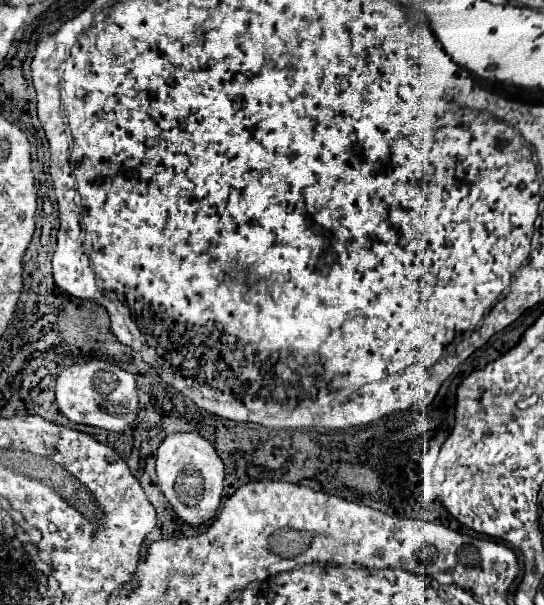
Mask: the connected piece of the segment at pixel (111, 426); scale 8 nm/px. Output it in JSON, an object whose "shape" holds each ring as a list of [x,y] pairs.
{"shape":[[[88,361],[64,369],[56,379],[56,401],[58,409],[72,423],[92,425],[108,431],[122,433],[132,427],[138,417],[138,393],[134,375],[128,371],[106,363],[106,361]]]}

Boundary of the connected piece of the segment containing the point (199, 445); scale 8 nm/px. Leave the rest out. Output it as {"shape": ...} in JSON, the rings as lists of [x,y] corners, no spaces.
{"shape":[[[198,433],[168,435],[156,451],[156,475],[164,497],[168,499],[180,521],[198,527],[216,515],[223,494],[224,463],[218,457],[216,449],[202,435]]]}

